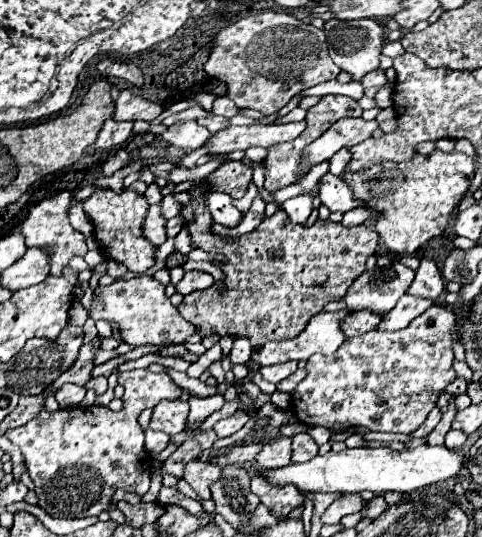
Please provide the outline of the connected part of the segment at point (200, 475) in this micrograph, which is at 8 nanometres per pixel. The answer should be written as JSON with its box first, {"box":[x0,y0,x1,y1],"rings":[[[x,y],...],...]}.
{"box":[183,461,221,499],"rings":[[[189,461],[185,465],[185,473],[183,479],[191,485],[191,489],[201,497],[201,499],[211,499],[209,493],[209,485],[213,483],[213,479],[219,479],[221,475],[221,467],[213,465],[213,463],[201,463],[201,461]]]}

